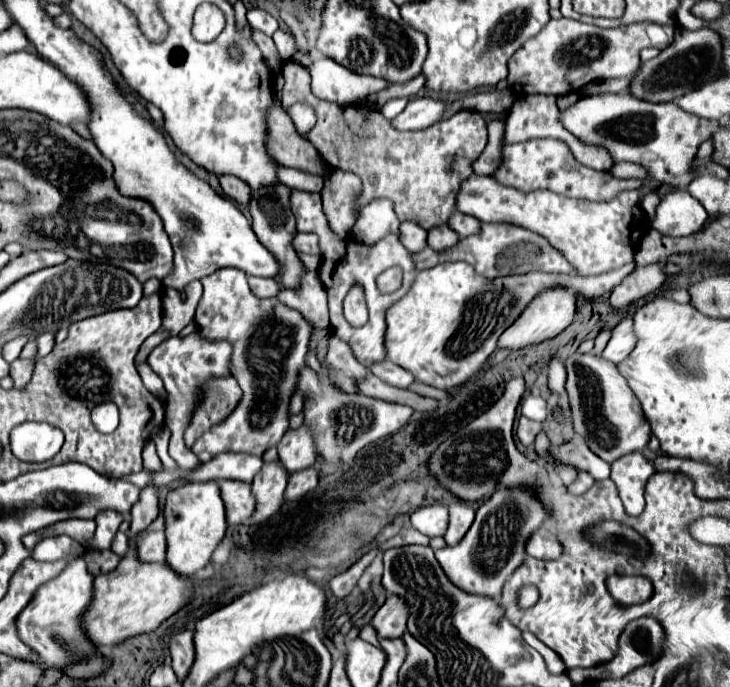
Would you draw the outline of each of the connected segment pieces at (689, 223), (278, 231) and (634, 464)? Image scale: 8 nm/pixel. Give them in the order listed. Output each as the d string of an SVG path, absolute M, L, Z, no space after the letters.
M673 190L661 198L653 228L665 236L691 236L703 228L708 217L705 208L687 190Z
M285 184L265 186L257 192L253 192L249 212L253 216L253 232L257 234L259 242L263 242L263 246L267 246L271 250L271 254L283 264L283 272L279 272L281 286L289 288L289 290L299 290L301 274L305 272L305 266L299 260L297 252L291 248L291 240L297 230L295 230L295 216L291 212L291 204L289 204L289 192L291 190Z
M641 452L627 454L611 464L611 480L615 482L619 498L631 516L639 516L645 508L643 494L651 474L655 474L653 462Z

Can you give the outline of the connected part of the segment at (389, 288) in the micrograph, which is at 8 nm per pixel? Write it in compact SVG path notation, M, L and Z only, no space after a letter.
M399 268L385 270L379 276L379 290L381 292L395 292L399 286L401 286L401 270Z

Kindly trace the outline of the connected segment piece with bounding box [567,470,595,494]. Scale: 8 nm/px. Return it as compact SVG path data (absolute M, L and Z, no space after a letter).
M579 470L579 474L577 474L577 480L567 488L571 494L583 494L583 492L587 492L591 486L593 486L593 478L587 474L587 472L583 472L583 470Z

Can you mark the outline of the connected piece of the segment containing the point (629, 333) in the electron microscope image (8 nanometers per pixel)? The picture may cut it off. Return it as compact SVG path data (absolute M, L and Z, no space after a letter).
M625 318L611 330L611 338L603 352L603 358L607 358L613 364L619 364L631 354L635 344L637 344L637 336L633 332L633 320Z

